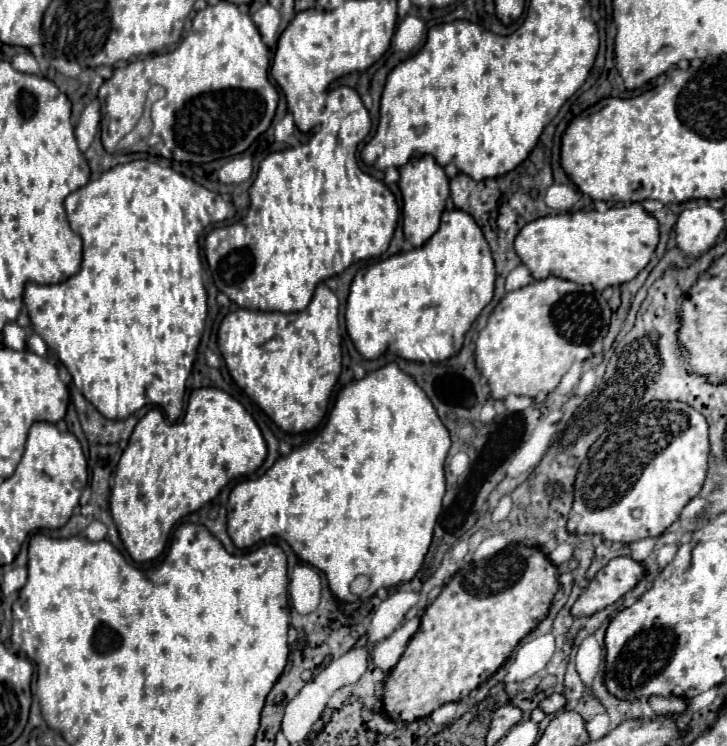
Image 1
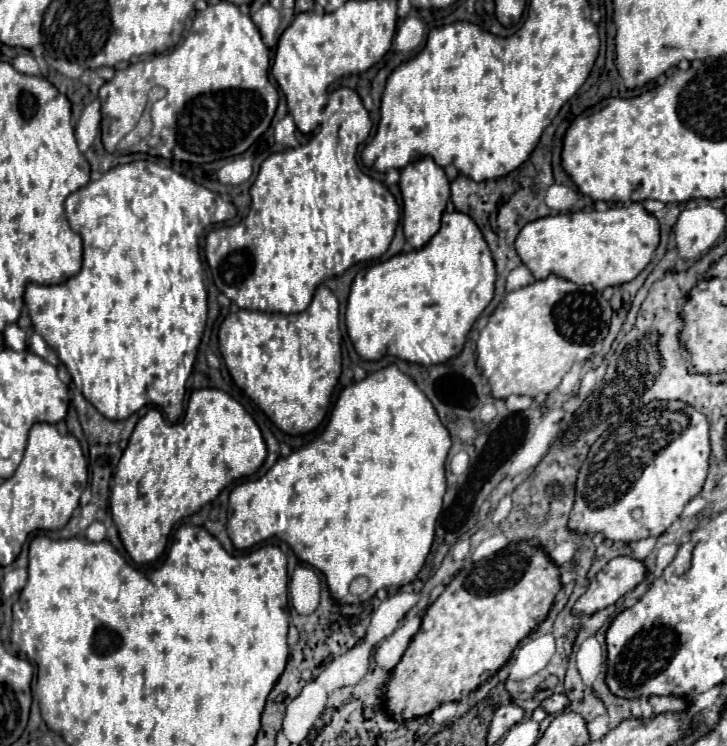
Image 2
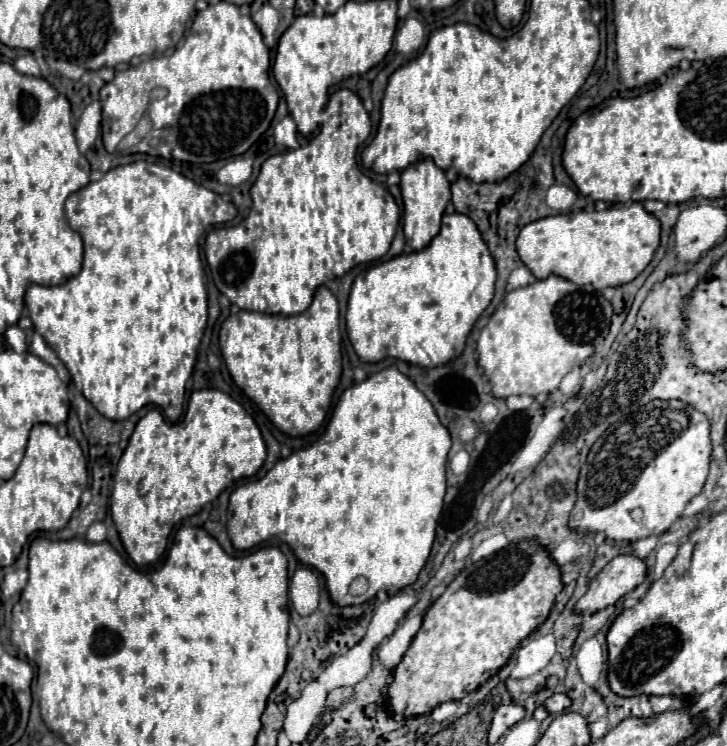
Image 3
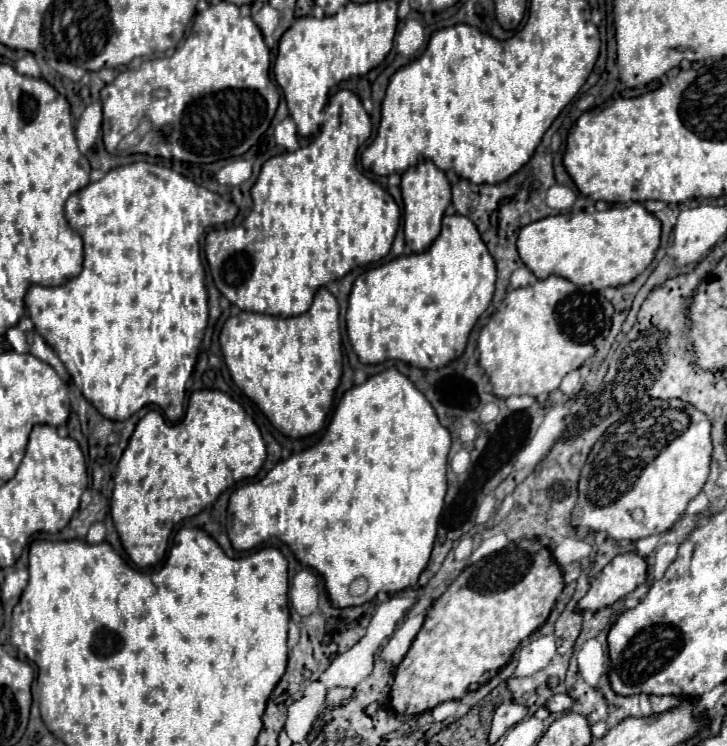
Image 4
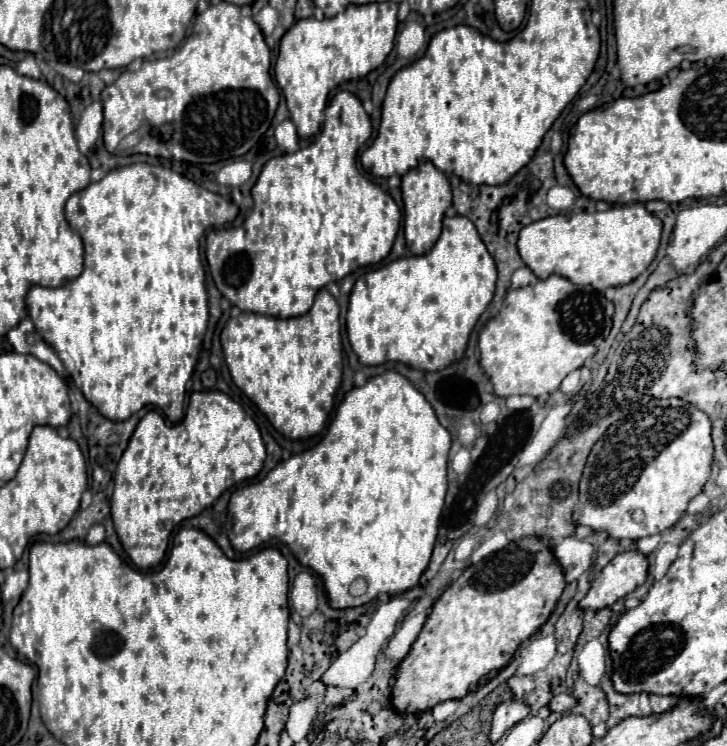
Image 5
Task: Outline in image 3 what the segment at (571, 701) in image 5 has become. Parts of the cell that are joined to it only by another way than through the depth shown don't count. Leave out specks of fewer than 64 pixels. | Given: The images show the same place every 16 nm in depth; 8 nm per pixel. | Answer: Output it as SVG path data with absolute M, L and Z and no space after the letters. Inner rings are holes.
M554 694L542 704L550 714L560 714L570 706L570 698L566 694Z

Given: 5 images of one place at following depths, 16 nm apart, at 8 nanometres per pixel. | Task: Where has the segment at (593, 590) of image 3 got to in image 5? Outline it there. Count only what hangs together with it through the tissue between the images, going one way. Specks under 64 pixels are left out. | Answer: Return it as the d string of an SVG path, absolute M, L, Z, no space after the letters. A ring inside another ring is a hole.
M636 550L618 554L590 584L588 594L580 600L582 610L602 610L624 598L646 582L648 560Z

